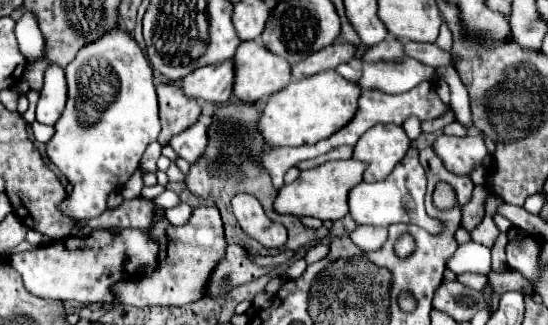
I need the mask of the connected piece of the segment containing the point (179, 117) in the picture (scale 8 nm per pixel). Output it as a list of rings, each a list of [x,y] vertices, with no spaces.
[[[158,84],[156,92],[162,120],[162,132],[158,136],[158,142],[166,146],[172,134],[180,134],[182,130],[186,130],[186,126],[192,126],[196,122],[200,114],[200,102],[188,98],[176,84]]]

